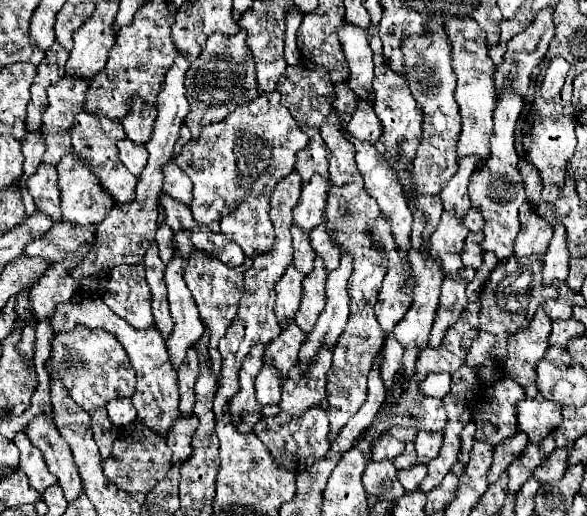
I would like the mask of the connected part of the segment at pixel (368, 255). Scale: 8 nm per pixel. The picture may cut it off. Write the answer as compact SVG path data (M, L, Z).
M331 112L323 126L321 126L321 138L329 152L329 178L333 182L333 188L327 196L327 210L325 210L325 222L329 228L329 234L333 236L339 250L347 250L355 258L355 268L349 278L349 322L345 326L345 332L337 338L335 350L333 350L333 366L327 372L327 400L329 400L329 420L331 420L331 434L333 440L337 432L349 422L349 418L361 408L361 404L367 398L367 374L371 370L373 358L379 354L381 344L385 340L383 328L377 324L373 304L377 304L377 294L381 288L381 282L387 272L387 260L383 250L375 250L369 238L371 224L379 216L379 206L373 200L373 196L367 194L363 188L363 180L359 170L355 168L355 148L349 144L343 134L339 132L339 116L337 112Z

